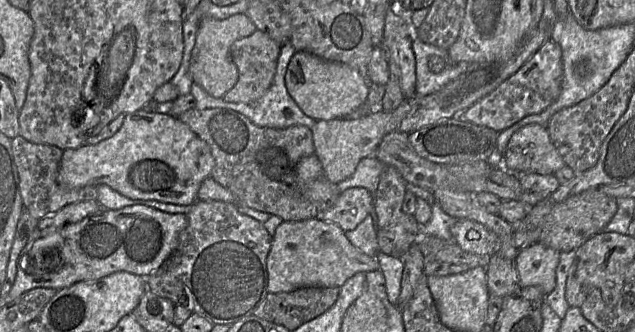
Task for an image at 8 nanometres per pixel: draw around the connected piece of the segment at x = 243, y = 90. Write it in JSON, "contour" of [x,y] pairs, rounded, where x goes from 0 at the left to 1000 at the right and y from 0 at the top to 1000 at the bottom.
{"contour":[[[403,90],[394,108],[370,123],[362,142],[362,160],[375,208],[375,241],[350,298],[362,310],[387,313],[400,313],[409,301],[430,247],[443,145],[444,133],[439,133],[409,90]]]}

